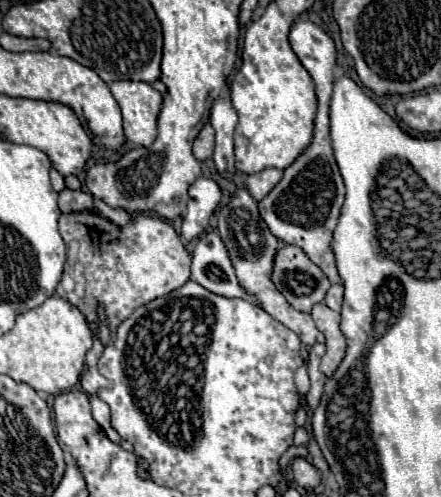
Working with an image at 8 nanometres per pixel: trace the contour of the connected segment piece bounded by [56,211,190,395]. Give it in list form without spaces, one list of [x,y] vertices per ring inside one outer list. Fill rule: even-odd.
[[[96,211],[68,213],[60,217],[60,235],[66,243],[68,259],[56,293],[78,307],[92,329],[94,345],[86,353],[86,371],[82,373],[80,385],[88,395],[94,395],[98,389],[112,385],[98,373],[96,367],[104,351],[104,347],[98,347],[96,307],[104,307],[110,331],[114,331],[140,305],[182,287],[190,279],[190,255],[170,223],[146,213],[134,213],[130,223],[124,227],[114,225]]]

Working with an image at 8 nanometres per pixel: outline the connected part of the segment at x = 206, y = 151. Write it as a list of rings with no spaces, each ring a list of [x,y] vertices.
[[[206,123],[198,137],[194,139],[194,157],[198,161],[206,161],[212,157],[212,153],[214,153],[214,129],[210,123]]]

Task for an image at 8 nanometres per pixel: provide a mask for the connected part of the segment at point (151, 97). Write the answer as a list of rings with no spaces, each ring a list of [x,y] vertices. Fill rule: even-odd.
[[[116,81],[110,85],[114,99],[122,109],[126,139],[150,147],[156,139],[156,121],[162,107],[162,95],[150,83]]]

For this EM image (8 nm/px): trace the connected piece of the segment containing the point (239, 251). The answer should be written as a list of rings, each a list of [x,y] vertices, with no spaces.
[[[240,189],[230,199],[228,207],[230,207],[230,215],[228,215],[228,219],[220,219],[218,231],[220,231],[220,239],[224,241],[224,245],[228,249],[228,255],[230,255],[230,261],[234,265],[240,287],[248,295],[252,295],[258,301],[258,307],[262,307],[270,317],[274,317],[276,321],[280,321],[282,325],[292,329],[300,337],[302,343],[314,345],[314,339],[316,339],[316,343],[324,343],[324,335],[316,329],[312,317],[308,313],[302,313],[302,311],[290,307],[290,303],[274,287],[274,283],[270,279],[270,271],[274,267],[274,255],[276,255],[280,245],[278,245],[278,239],[266,227],[266,223],[260,219],[256,199],[252,199],[252,195],[248,191]]]

